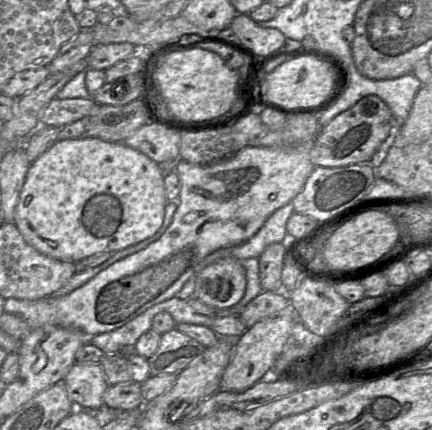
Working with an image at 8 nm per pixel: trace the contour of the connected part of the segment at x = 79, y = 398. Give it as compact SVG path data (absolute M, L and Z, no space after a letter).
M75 363L63 382L76 409L97 409L104 406L103 396L109 384L101 363Z

